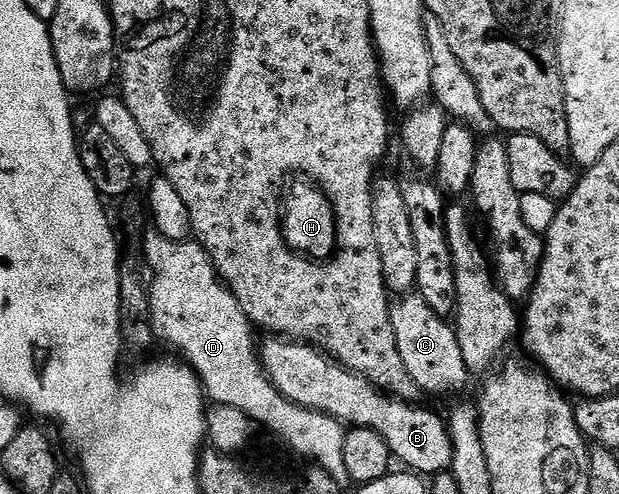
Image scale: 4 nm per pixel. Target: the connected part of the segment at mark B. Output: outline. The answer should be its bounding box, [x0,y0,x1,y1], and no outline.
[258,336,452,476]

